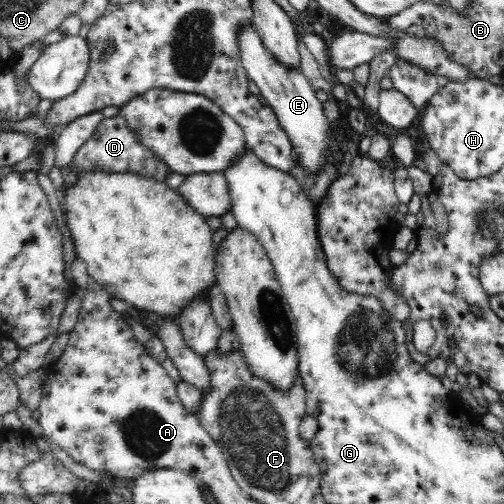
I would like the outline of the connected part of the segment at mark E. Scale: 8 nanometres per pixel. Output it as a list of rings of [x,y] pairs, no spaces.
[[[251,23],[240,26],[236,38],[241,65],[247,76],[256,83],[260,93],[269,102],[280,126],[289,136],[302,167],[313,173],[323,165],[329,155],[325,152],[328,123],[321,105],[323,97],[313,90],[300,67],[294,65],[286,67],[278,62]]]

